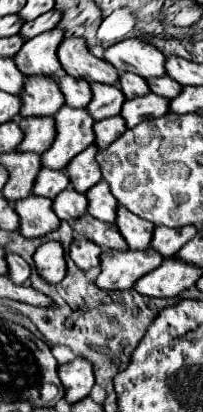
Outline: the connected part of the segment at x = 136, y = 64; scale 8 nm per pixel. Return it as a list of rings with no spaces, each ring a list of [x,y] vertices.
[[[127,38],[109,46],[105,50],[105,60],[119,72],[133,72],[141,78],[165,74],[165,56],[159,48],[141,38]]]

